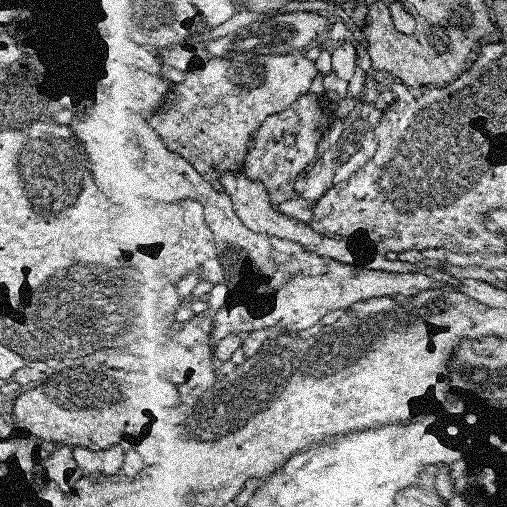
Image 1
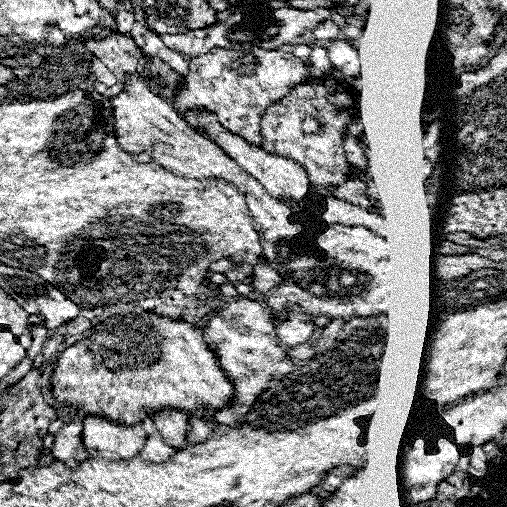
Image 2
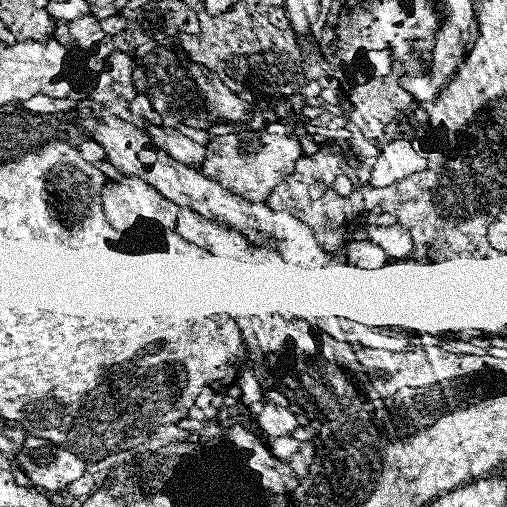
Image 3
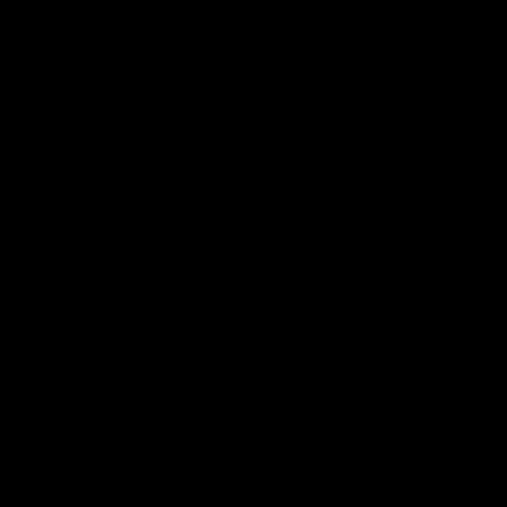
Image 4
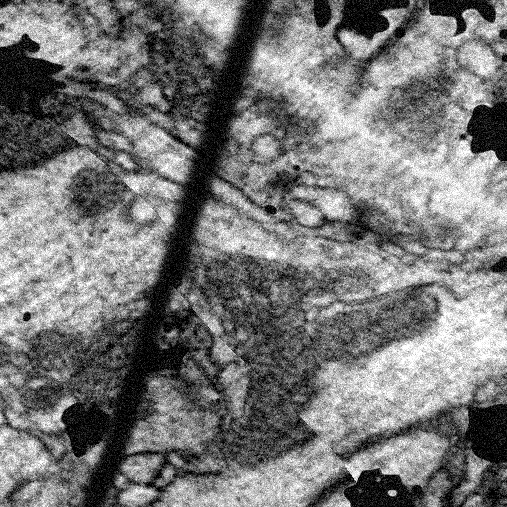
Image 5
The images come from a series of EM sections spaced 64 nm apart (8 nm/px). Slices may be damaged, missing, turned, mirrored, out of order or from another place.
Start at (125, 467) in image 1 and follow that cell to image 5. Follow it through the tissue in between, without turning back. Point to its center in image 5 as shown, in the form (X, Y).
(140, 496)

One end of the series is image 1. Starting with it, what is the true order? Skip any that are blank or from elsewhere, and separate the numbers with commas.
1, 2, 3, 5

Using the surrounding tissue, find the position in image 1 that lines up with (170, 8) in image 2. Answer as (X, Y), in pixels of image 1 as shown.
(157, 19)

